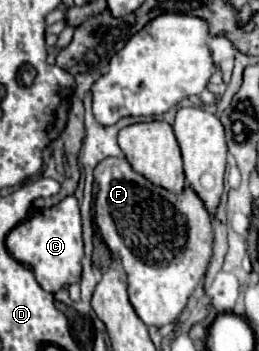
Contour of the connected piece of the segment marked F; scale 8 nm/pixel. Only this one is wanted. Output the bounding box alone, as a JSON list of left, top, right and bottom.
[94,156,214,326]

